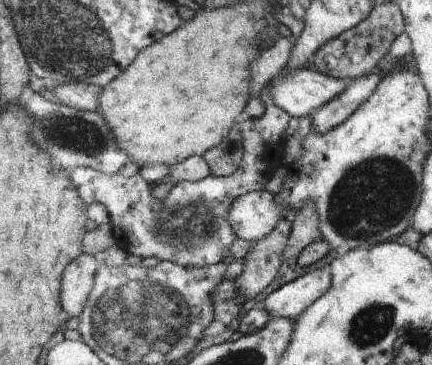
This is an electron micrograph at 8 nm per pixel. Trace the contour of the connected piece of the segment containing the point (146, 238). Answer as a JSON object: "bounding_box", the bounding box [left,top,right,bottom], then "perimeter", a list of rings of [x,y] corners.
{"bounding_box":[70,86,291,268],"perimeter":[[[270,86],[262,88],[260,92],[260,99],[266,106],[266,111],[260,118],[248,118],[244,120],[240,126],[240,134],[242,134],[244,154],[241,166],[229,176],[216,177],[213,175],[206,176],[203,180],[190,182],[178,182],[170,194],[164,198],[163,202],[154,198],[152,194],[152,187],[146,180],[139,176],[122,176],[117,174],[104,174],[93,170],[89,167],[82,167],[74,169],[70,172],[71,182],[82,200],[84,206],[89,206],[93,203],[100,203],[106,206],[106,210],[110,216],[110,224],[113,232],[115,244],[127,254],[138,256],[142,259],[147,257],[158,258],[164,263],[172,263],[181,265],[182,267],[198,267],[204,268],[221,263],[224,258],[231,256],[230,244],[237,240],[234,232],[228,224],[228,210],[232,202],[243,196],[244,194],[253,191],[264,191],[267,181],[279,168],[288,169],[289,163],[283,159],[283,148],[287,138],[284,138],[286,130],[288,130],[288,122],[291,117],[278,106],[272,104],[270,100]]]}

